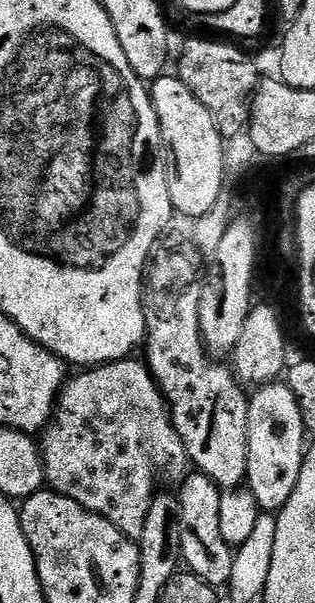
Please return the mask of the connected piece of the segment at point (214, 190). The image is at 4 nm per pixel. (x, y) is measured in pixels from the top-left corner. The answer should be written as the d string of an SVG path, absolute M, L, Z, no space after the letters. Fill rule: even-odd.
M164 76L150 83L151 103L157 112L159 130L163 134L163 145L169 155L173 173L169 178L171 204L176 211L188 214L191 220L209 212L217 202L224 181L225 139L219 133L213 116L189 92L189 88L178 76ZM171 154L171 158L170 158Z

